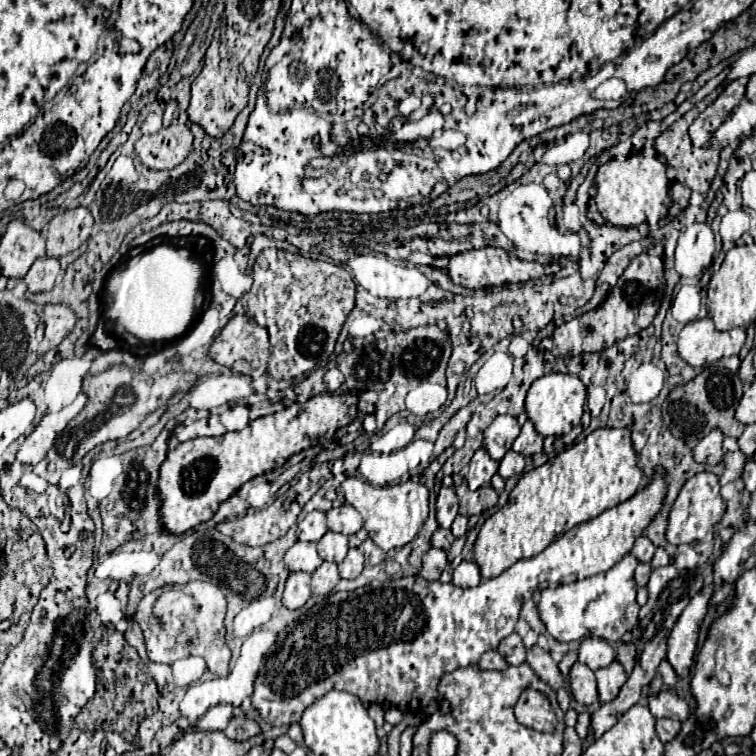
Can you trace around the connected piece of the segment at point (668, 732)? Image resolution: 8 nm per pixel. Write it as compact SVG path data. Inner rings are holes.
M658 719L656 721L656 731L658 731L658 737L660 737L660 741L662 743L668 743L668 741L672 741L676 735L678 735L678 731L680 731L680 721L676 721L676 719Z

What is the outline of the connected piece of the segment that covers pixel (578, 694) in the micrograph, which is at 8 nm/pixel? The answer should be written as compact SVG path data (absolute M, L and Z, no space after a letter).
M574 663L570 671L570 687L574 693L574 699L582 705L592 705L598 701L598 689L596 689L596 677L594 671L588 669L582 663Z

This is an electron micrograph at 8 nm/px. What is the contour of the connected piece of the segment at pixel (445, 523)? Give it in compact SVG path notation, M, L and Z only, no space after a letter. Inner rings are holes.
M442 487L436 501L436 517L442 529L450 529L454 517L458 515L458 497L454 487Z

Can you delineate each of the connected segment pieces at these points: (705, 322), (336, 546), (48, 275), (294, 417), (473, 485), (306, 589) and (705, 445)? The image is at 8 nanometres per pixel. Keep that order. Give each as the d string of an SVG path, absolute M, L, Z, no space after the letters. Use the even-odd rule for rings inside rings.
M710 317L690 321L678 337L678 353L680 357L694 365L706 365L712 361L718 361L722 357L730 357L740 353L742 345L746 341L746 329L730 329L728 333L720 333L714 327L714 321Z
M328 531L320 541L318 541L318 555L324 561L334 561L340 563L348 553L348 537L342 533Z
M44 257L34 261L34 265L30 267L28 275L24 277L28 291L32 293L42 293L42 291L50 291L54 287L54 281L60 273L60 263L58 259L52 257Z
M316 395L306 403L292 403L290 407L258 417L240 431L228 431L220 437L198 437L180 443L168 451L160 465L158 495L160 495L160 519L170 533L182 535L196 525L212 519L218 505L234 495L242 483L258 477L274 467L282 467L294 453L304 451L320 441L330 439L340 427L348 425L356 417L358 395Z
M480 447L472 461L470 461L470 471L466 475L466 481L470 485L470 489L478 489L478 487L486 487L490 485L492 475L498 471L498 461L494 461L488 451L484 447Z
M290 573L284 589L282 603L288 609L298 609L310 599L310 575L308 573Z
M720 429L710 431L696 447L694 447L694 459L698 463L706 463L706 465L716 465L722 461L722 439L724 435L720 433Z

